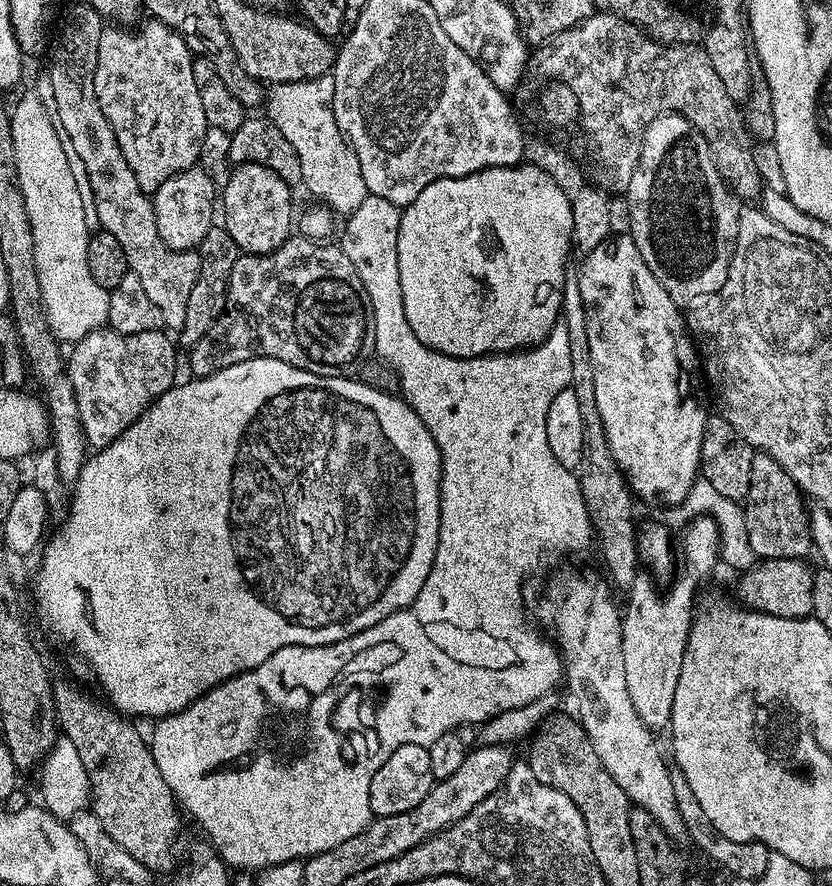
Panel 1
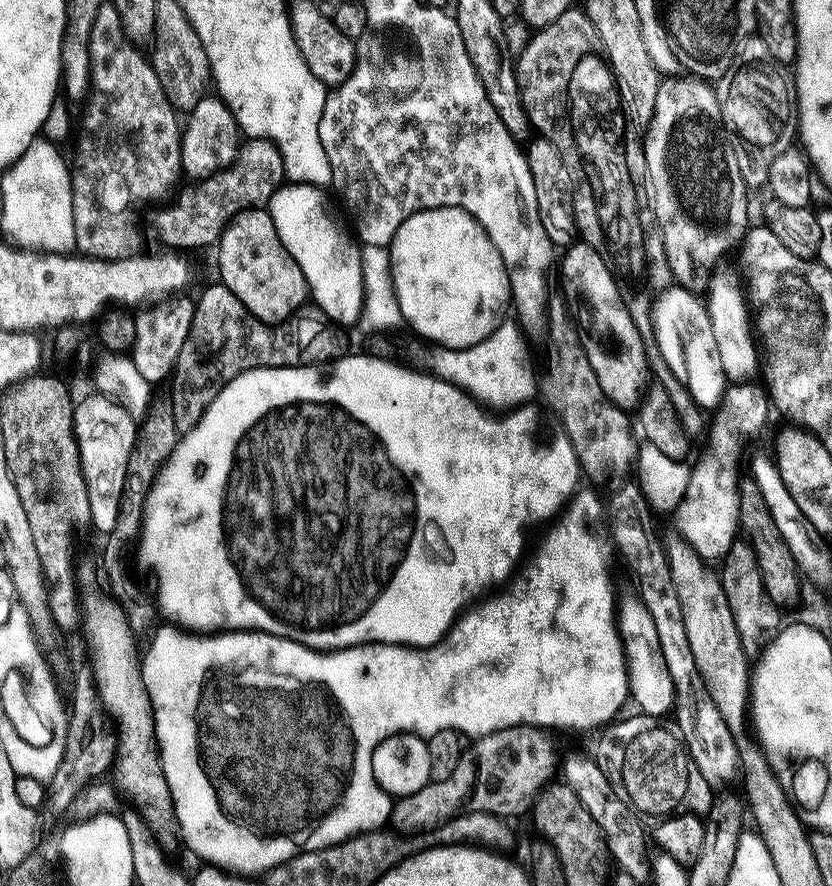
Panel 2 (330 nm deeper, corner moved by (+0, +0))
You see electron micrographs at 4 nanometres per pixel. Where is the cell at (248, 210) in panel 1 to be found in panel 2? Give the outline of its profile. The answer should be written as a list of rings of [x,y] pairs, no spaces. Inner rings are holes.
[[[257,206],[238,213],[224,227],[216,250],[219,283],[226,285],[254,318],[270,325],[283,324],[309,303],[306,278],[298,270],[298,262],[282,246],[282,238],[274,230],[274,218],[270,218],[267,207]]]

